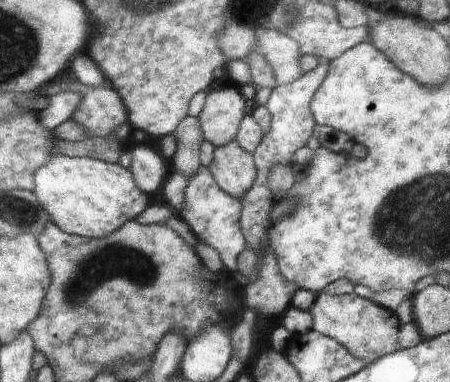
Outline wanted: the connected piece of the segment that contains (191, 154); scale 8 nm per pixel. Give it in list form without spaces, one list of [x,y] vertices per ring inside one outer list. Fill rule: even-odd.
[[[187,116],[173,135],[177,140],[177,149],[172,158],[172,165],[187,179],[192,178],[192,174],[196,174],[201,166],[199,156],[204,140],[199,117]]]

